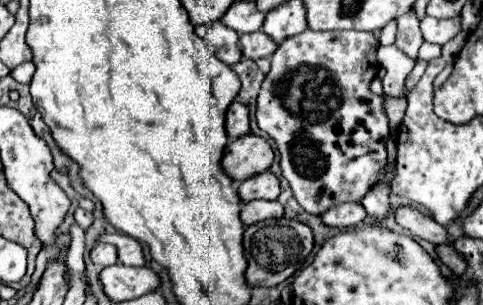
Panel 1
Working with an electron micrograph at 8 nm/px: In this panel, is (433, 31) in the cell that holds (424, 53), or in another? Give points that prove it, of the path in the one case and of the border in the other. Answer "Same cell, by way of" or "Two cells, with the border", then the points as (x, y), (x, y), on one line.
Two cells, with the border (424, 41), (443, 46)

